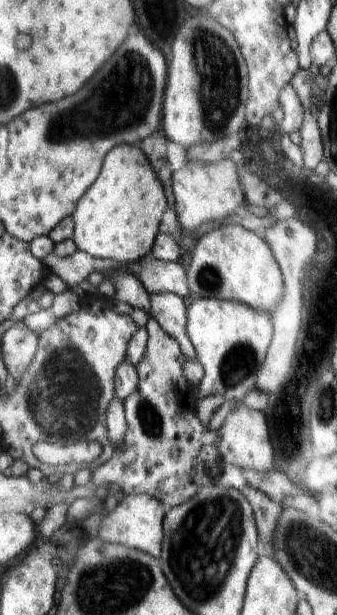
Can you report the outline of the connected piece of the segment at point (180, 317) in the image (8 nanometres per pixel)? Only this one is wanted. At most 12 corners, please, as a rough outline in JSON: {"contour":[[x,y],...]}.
{"contour":[[149,293],[151,313],[177,339],[186,361],[195,349],[185,333],[187,301]]}

